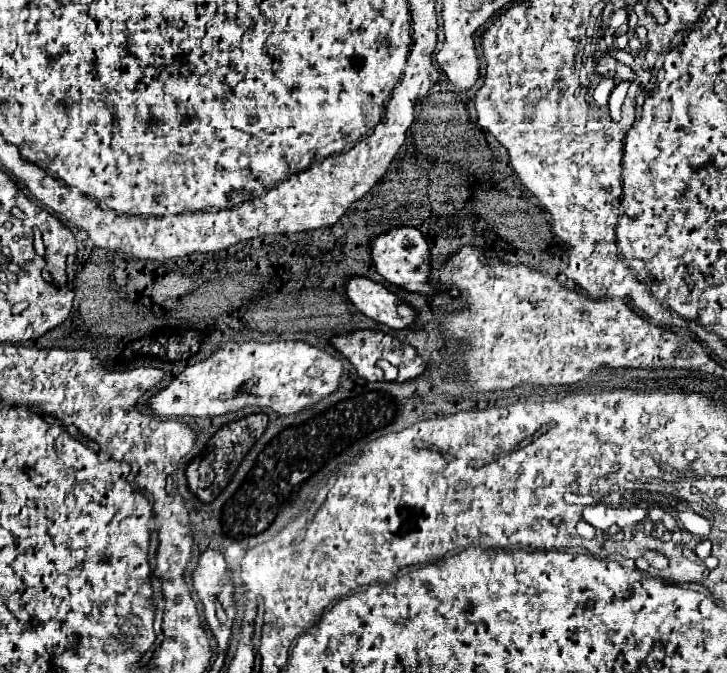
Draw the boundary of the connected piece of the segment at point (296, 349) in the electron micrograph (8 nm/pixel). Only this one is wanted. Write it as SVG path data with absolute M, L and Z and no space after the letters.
M222 342L220 350L216 350L210 358L188 366L180 376L172 380L172 384L160 390L150 400L150 408L158 416L222 416L228 412L238 412L246 406L266 406L280 416L290 416L294 412L302 412L302 408L310 408L310 404L320 398L330 396L340 388L340 378L344 368L338 358L330 356L324 350L318 350L306 342Z

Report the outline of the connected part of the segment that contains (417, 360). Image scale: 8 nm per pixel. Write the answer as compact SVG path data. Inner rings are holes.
M360 330L360 332L346 334L346 336L336 336L336 338L332 338L332 346L334 346L342 356L346 356L346 358L354 364L356 372L358 372L362 378L366 378L366 380L370 380L370 382L384 382L384 372L376 366L378 360L388 360L392 366L396 366L396 368L400 370L400 382L410 382L410 380L422 376L424 370L426 370L426 364L424 364L424 360L418 356L418 352L416 352L414 346L404 344L404 342L400 342L398 338L394 338L394 336L390 336L390 334L384 334L384 332Z

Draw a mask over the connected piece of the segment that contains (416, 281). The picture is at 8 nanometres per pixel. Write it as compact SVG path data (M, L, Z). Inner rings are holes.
M402 226L402 228L392 228L388 234L378 236L370 242L372 248L372 260L378 268L378 272L392 284L398 286L402 290L408 292L416 292L416 294L424 294L424 296L434 296L438 294L432 286L430 286L430 272L432 272L432 264L430 264L430 246L426 242L426 238L422 236L420 230L412 228L412 226Z

